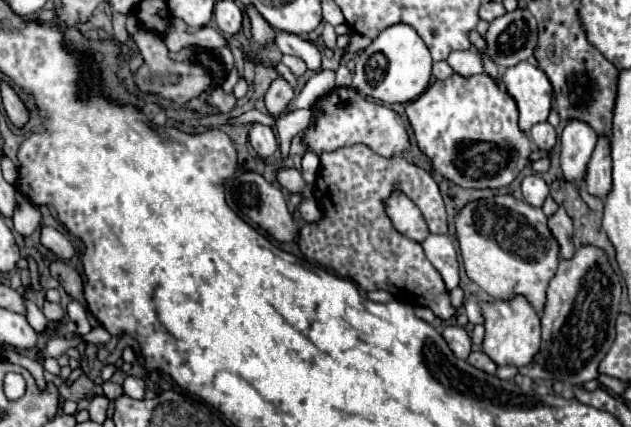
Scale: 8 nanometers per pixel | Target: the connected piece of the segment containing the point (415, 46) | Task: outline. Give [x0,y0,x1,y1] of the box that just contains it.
[352,23,432,103]

